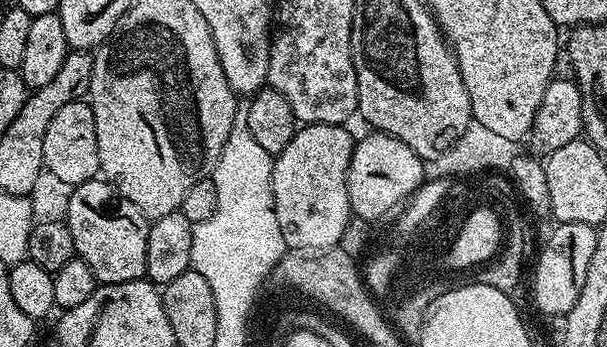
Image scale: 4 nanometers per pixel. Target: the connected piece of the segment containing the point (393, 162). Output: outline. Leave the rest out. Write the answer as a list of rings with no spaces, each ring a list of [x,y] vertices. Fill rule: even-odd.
[[[367,132],[363,139],[360,137],[356,141],[355,151],[351,153],[347,173],[347,191],[352,215],[363,218],[368,224],[375,224],[378,218],[383,218],[386,214],[394,215],[424,183],[423,161],[424,159],[417,156],[417,152],[413,152],[413,148],[409,148],[409,144],[401,144],[401,140],[388,134]]]

